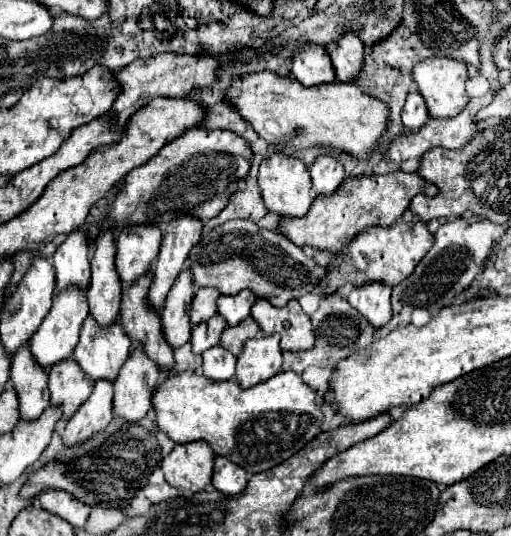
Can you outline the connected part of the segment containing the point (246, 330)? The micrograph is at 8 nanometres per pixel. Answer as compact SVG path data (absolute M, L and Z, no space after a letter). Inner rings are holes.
M248 317L246 321L240 321L240 325L236 327L226 327L220 337L220 345L228 349L232 355L240 355L244 343L258 335L260 335L260 327L252 321L252 317Z

